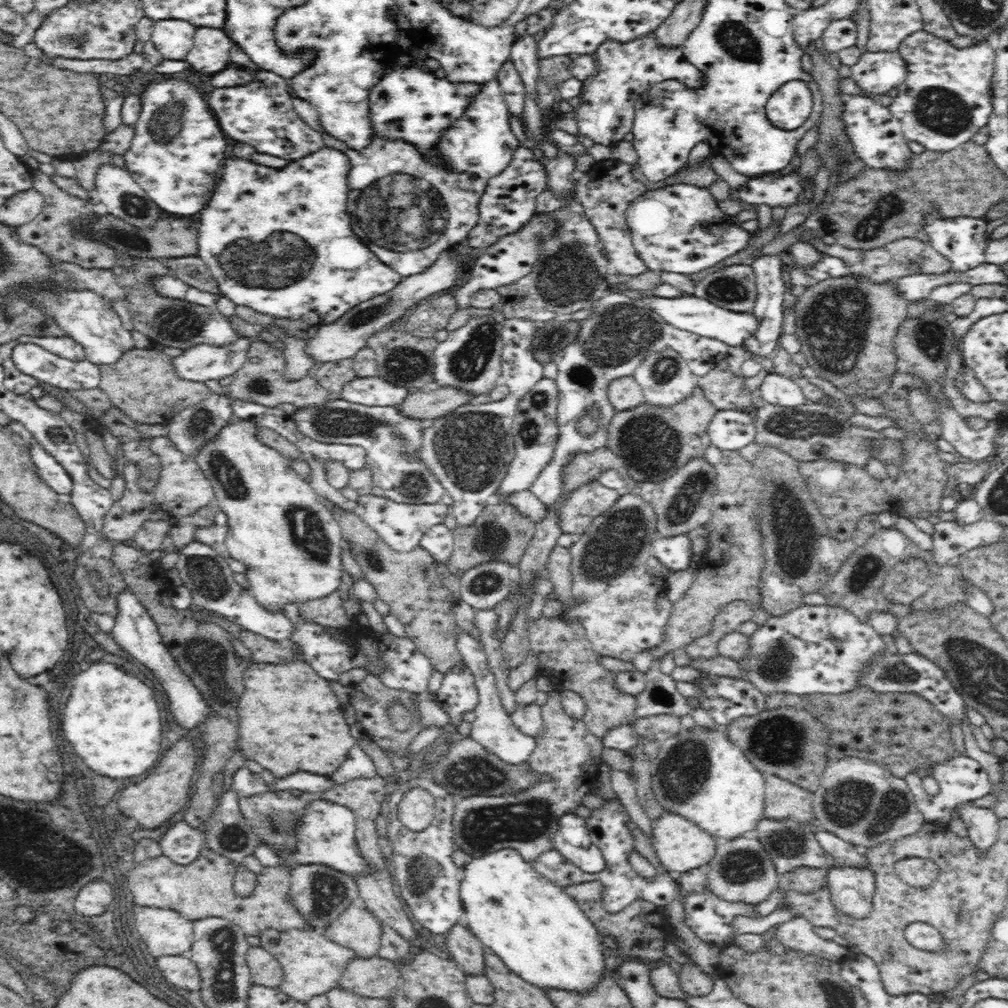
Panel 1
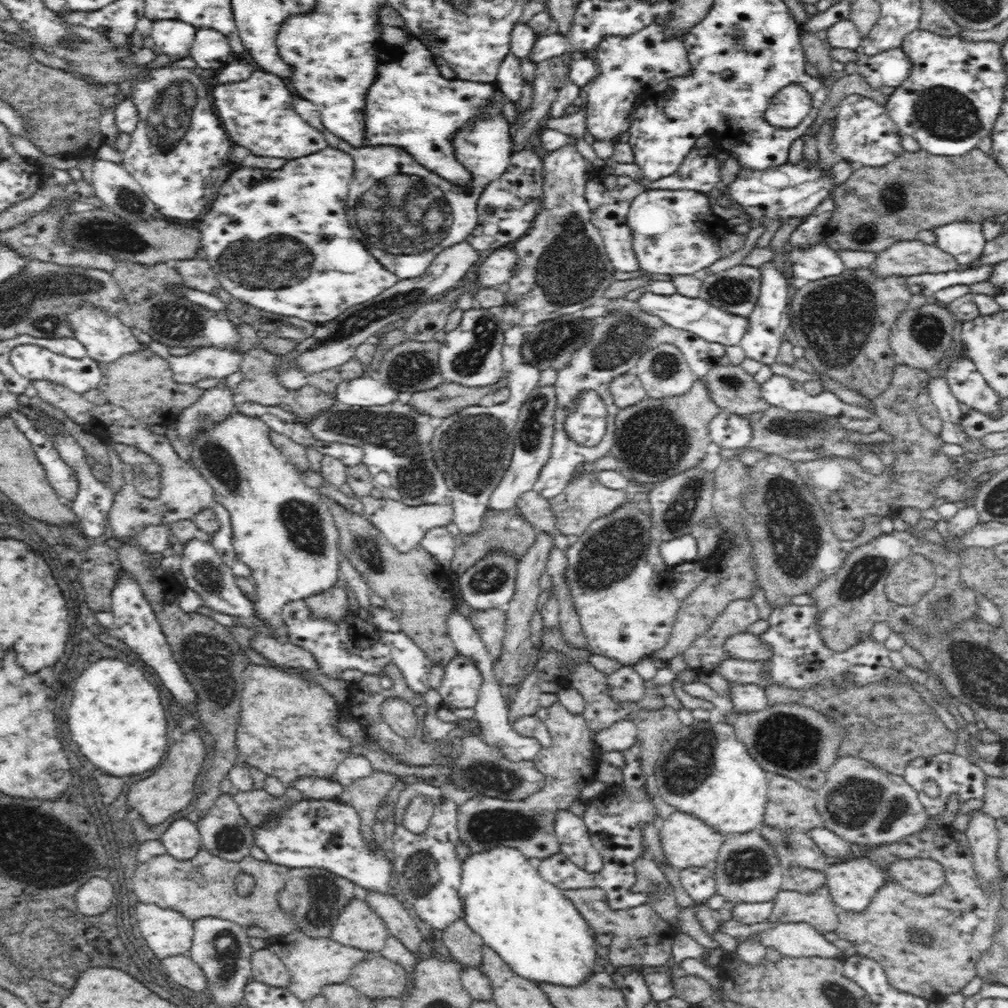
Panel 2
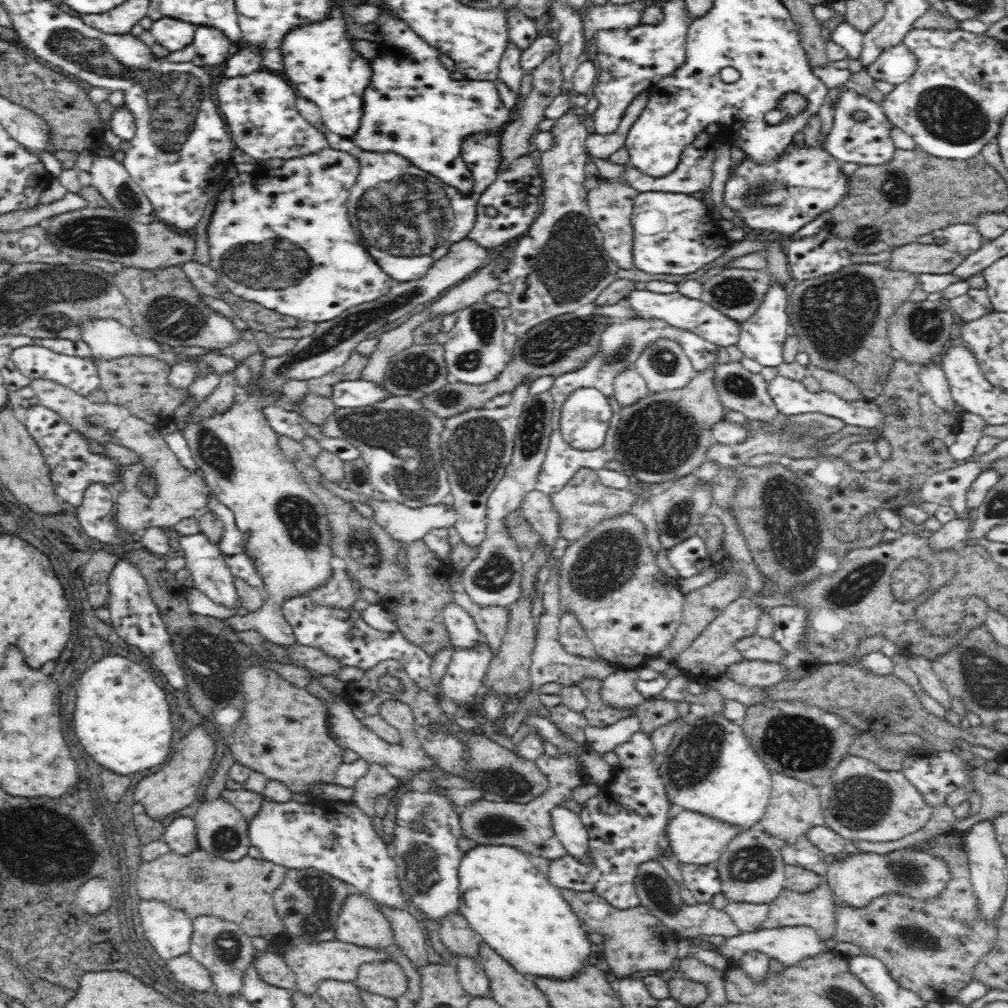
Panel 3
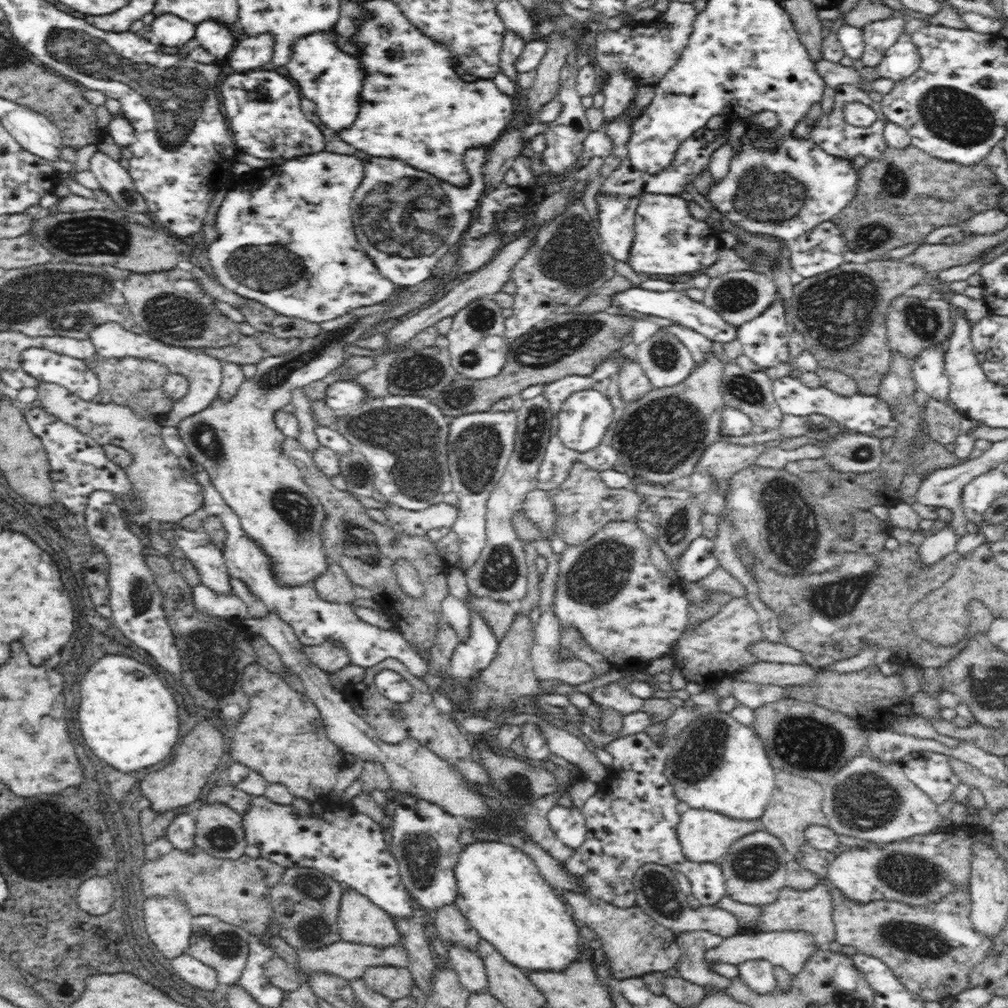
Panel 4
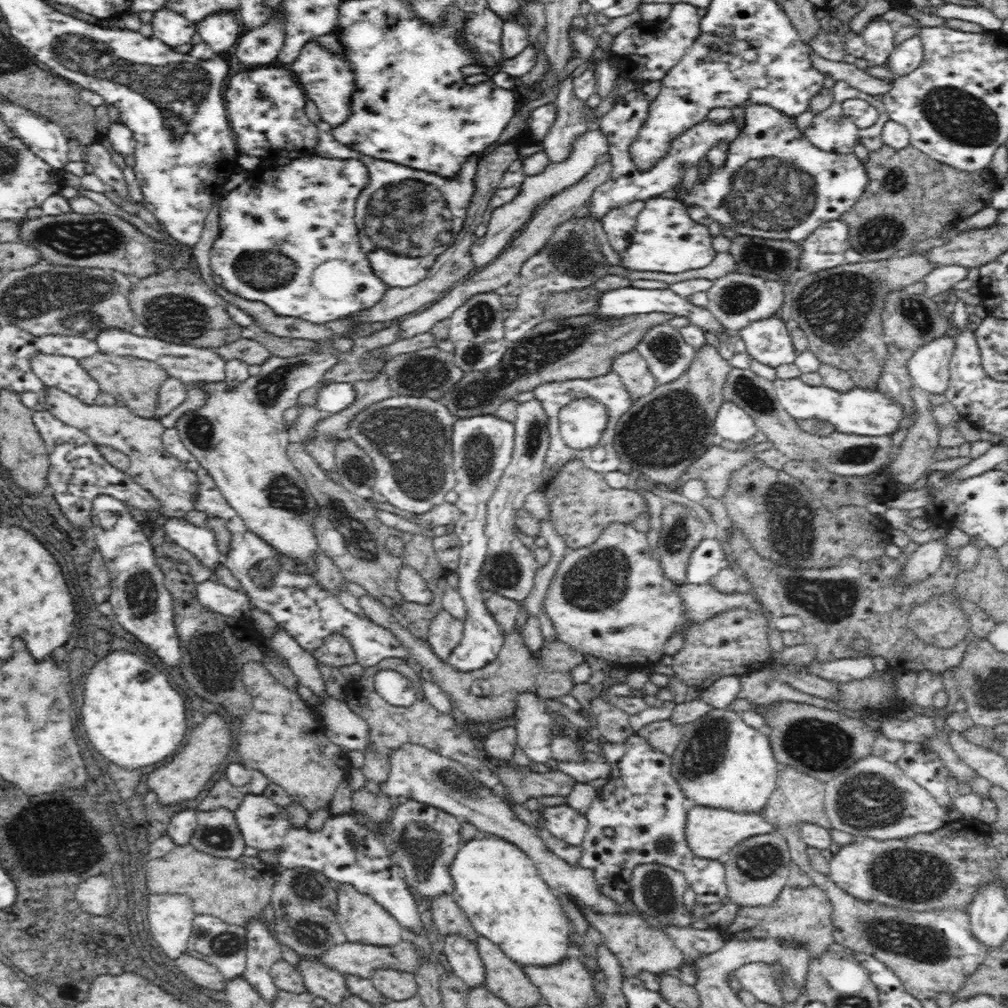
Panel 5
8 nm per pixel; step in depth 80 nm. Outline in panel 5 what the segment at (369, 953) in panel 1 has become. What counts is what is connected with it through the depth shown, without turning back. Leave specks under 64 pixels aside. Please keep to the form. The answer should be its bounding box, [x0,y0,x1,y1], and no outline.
[335,883,403,946]

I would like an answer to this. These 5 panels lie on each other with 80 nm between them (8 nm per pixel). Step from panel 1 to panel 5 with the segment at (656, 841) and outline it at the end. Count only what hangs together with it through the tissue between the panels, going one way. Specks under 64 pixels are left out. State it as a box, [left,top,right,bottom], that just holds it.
[686,805,776,860]

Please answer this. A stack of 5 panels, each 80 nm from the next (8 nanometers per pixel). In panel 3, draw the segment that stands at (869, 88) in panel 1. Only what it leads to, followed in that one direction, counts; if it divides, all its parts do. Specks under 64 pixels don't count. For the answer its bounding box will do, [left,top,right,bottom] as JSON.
[865,42,917,84]

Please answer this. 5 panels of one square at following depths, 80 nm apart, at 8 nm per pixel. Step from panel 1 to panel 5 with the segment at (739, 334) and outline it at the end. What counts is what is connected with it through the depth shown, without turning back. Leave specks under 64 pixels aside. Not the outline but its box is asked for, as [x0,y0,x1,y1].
[590,286,724,332]

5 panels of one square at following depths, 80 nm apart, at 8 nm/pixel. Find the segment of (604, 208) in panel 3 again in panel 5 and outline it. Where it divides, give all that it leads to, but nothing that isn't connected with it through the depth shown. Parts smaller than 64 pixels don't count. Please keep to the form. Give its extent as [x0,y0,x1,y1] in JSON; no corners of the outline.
[601,201,644,255]

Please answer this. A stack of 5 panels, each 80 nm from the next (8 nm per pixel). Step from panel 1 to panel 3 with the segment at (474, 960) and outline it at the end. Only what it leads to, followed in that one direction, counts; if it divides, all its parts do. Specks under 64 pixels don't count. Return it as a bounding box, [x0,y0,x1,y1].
[439,912,483,961]

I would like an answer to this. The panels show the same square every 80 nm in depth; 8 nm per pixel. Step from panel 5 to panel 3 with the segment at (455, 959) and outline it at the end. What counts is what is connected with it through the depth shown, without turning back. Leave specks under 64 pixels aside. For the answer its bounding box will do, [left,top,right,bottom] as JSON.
[456,954,490,997]

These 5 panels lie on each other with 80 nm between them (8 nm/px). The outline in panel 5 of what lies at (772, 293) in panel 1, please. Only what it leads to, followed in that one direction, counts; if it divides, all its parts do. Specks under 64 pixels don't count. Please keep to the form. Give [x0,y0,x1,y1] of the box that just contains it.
[736,314,796,369]

